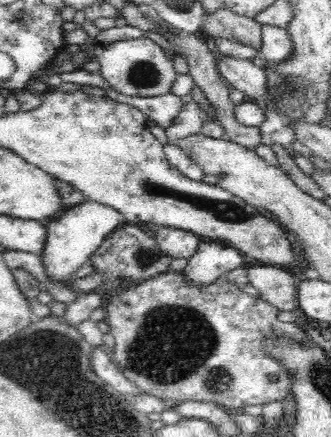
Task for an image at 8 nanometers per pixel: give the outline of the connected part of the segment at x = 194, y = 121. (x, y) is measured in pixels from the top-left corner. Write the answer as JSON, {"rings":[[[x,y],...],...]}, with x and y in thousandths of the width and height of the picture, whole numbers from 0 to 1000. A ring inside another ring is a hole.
{"rings":[[[583,229],[556,238],[553,252],[495,293],[511,323],[532,325],[577,309],[604,307],[610,279],[631,272],[601,238]]]}

